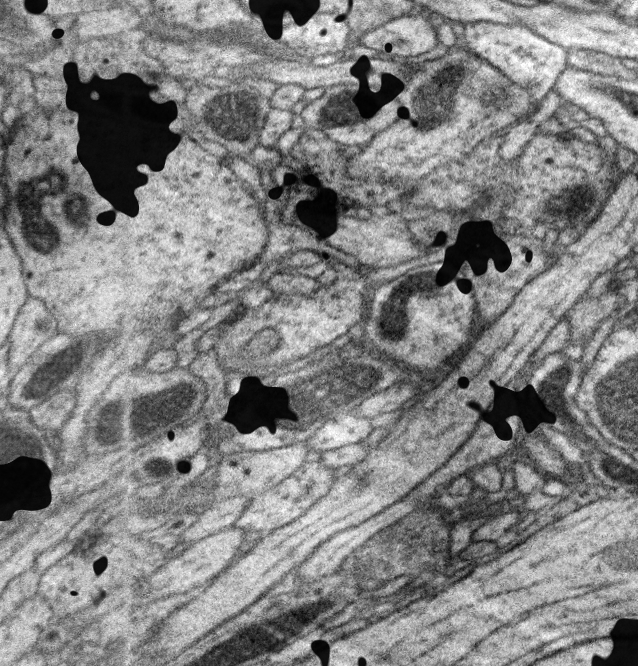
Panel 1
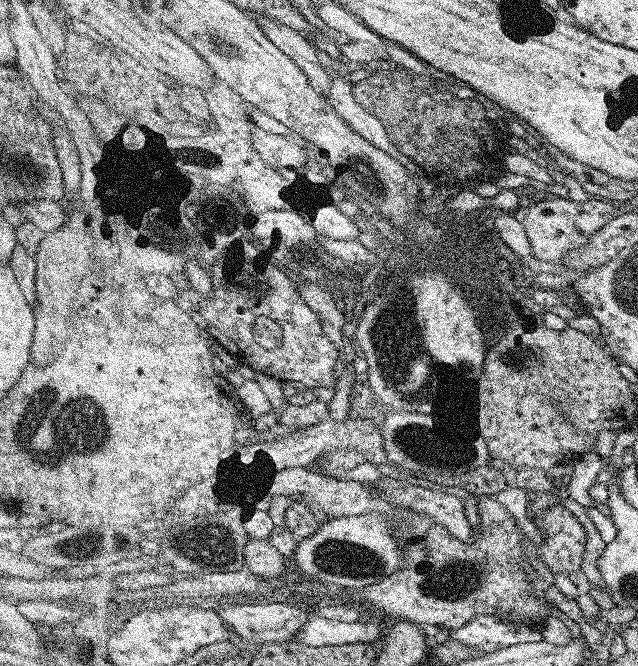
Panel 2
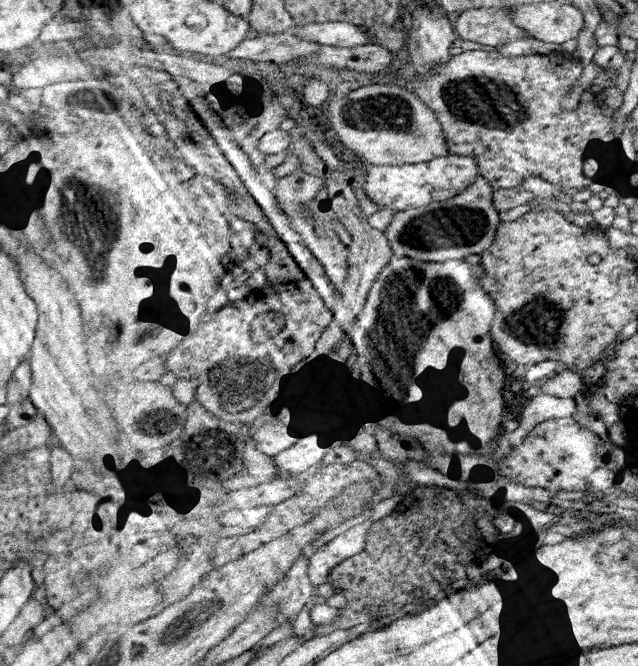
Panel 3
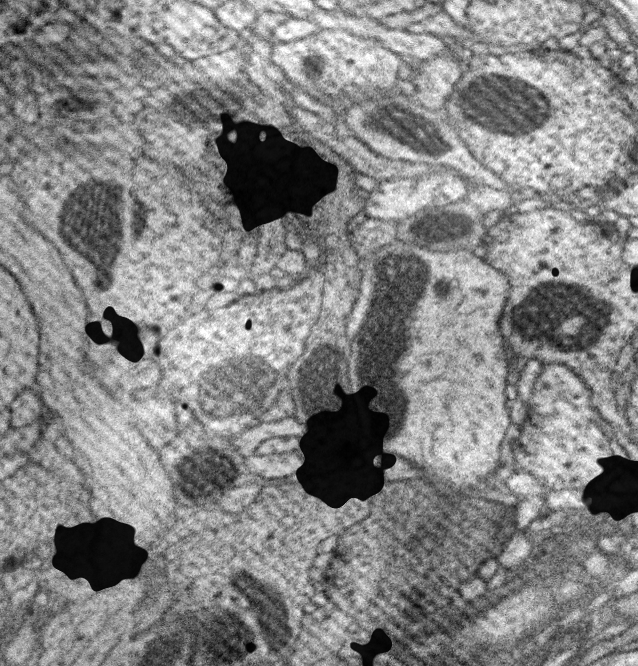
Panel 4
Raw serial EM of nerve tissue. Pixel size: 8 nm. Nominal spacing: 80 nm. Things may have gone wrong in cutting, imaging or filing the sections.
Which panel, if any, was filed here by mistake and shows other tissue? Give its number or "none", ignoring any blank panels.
none

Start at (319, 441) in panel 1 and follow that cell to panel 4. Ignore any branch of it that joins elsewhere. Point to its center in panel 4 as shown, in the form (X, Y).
(279, 466)

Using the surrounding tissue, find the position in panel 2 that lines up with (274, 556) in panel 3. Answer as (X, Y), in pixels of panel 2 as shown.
(295, 107)

